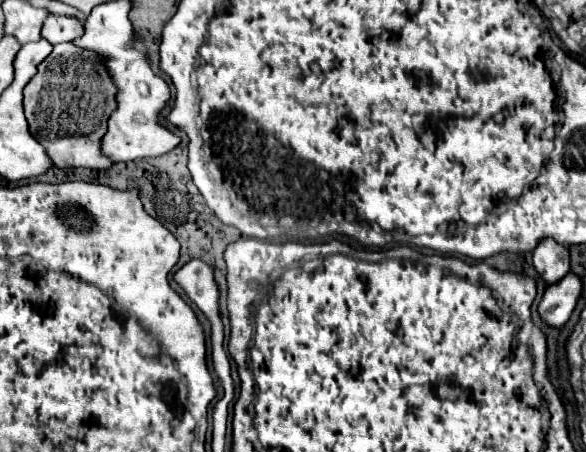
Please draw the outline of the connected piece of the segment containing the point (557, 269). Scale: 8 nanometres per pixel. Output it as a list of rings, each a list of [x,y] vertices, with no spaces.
[[[541,240],[533,252],[533,266],[543,282],[551,286],[569,272],[569,250],[555,240]]]

